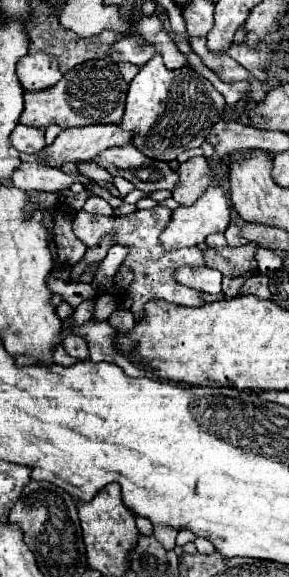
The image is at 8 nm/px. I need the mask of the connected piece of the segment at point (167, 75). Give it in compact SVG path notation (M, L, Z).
M154 54L130 82L122 126L134 132L134 144L142 154L170 162L206 140L204 136L220 120L224 104L224 96L190 66L168 70L162 56Z

